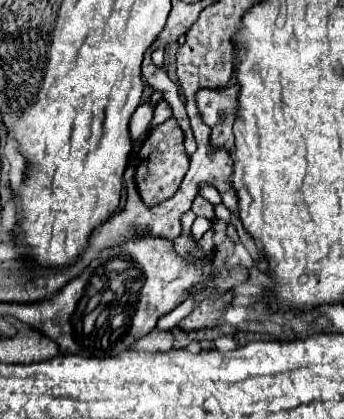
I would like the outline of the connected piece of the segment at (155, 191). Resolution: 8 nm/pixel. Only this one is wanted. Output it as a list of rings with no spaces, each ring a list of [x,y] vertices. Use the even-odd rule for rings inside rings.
[[[172,118],[154,126],[138,150],[138,164],[136,164],[136,174],[134,174],[136,188],[142,202],[148,208],[152,208],[172,198],[182,178],[186,176],[186,172],[188,172],[188,156],[184,154],[184,132],[180,124]]]

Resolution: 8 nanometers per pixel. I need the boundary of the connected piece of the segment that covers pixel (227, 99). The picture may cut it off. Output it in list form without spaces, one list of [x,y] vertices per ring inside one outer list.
[[[228,86],[220,90],[200,90],[196,94],[198,110],[204,120],[204,124],[210,126],[212,130],[212,140],[218,146],[224,146],[228,150],[234,148],[234,136],[232,136],[232,122],[234,122],[234,112],[236,112],[236,96],[238,96],[238,86]]]

